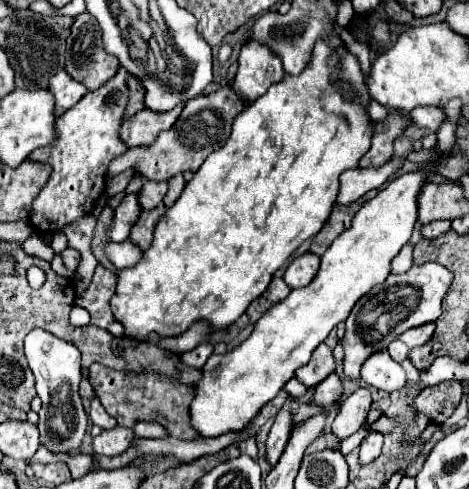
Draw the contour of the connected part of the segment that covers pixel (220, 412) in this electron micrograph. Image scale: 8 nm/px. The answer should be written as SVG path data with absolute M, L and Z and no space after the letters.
M428 164L424 170L394 178L356 212L352 226L322 254L320 270L308 286L294 288L286 300L274 304L238 348L208 358L192 402L192 426L202 436L242 430L278 394L284 382L294 376L296 368L310 360L310 354L326 340L330 330L348 318L352 306L388 278L390 262L408 244L418 222L418 196L428 182L428 174L436 172L436 166Z

